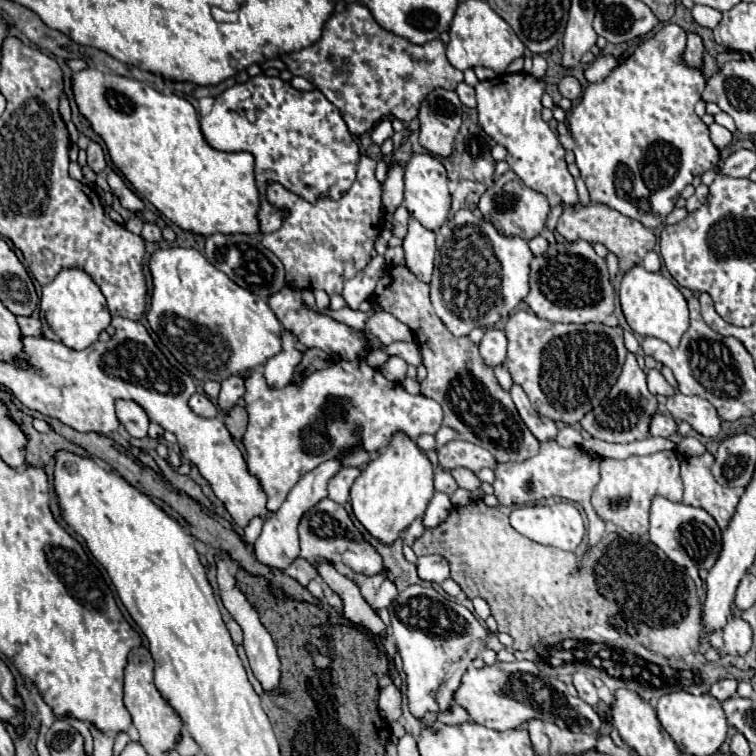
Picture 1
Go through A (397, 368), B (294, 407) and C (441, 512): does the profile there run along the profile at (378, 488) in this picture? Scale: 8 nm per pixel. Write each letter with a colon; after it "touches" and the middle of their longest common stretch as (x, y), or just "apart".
A: apart
B: touches (392, 435)
C: touches (428, 505)

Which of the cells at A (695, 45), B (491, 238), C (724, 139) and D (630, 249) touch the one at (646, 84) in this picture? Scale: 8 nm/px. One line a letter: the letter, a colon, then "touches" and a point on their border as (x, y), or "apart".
A: touches (682, 53)
B: apart
C: touches (712, 141)
D: touches (624, 214)

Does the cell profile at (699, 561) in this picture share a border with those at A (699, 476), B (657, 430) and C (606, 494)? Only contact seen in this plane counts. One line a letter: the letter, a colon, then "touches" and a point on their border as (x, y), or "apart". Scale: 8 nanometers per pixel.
A: touches (706, 512)
B: apart
C: touches (650, 505)

